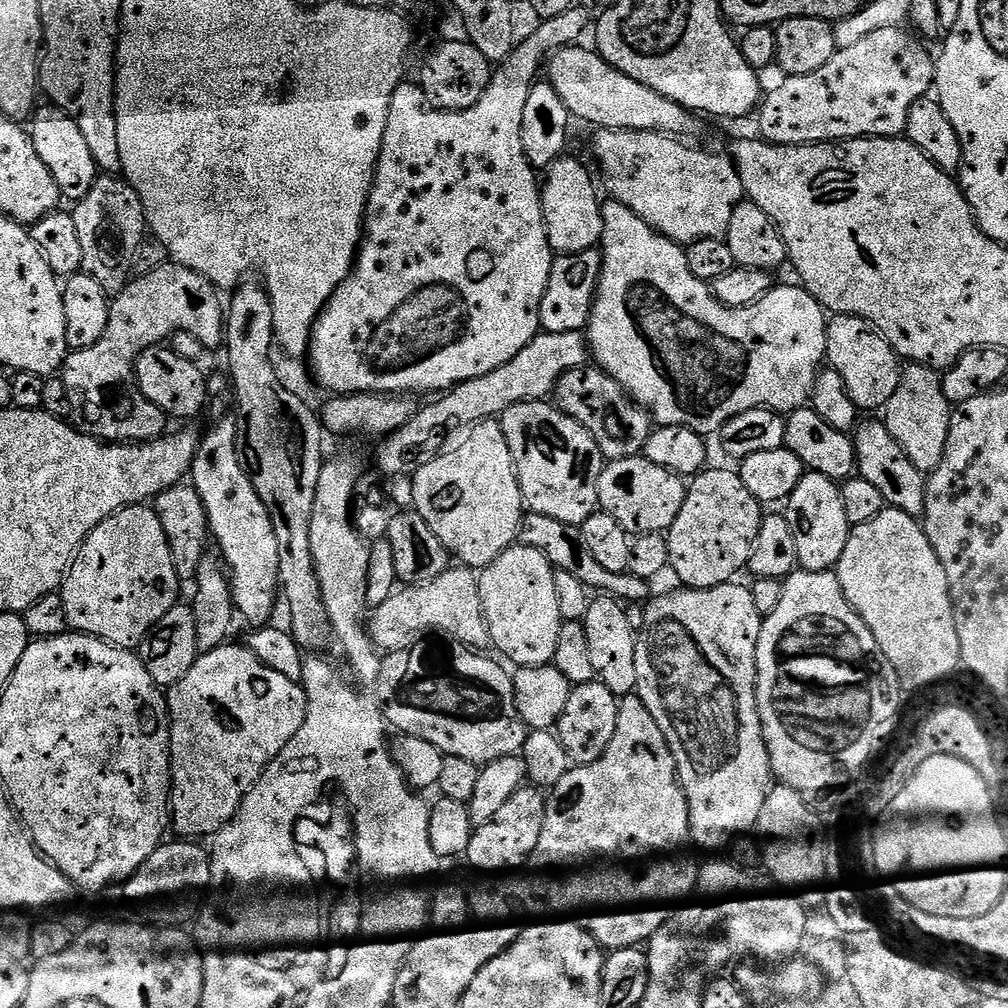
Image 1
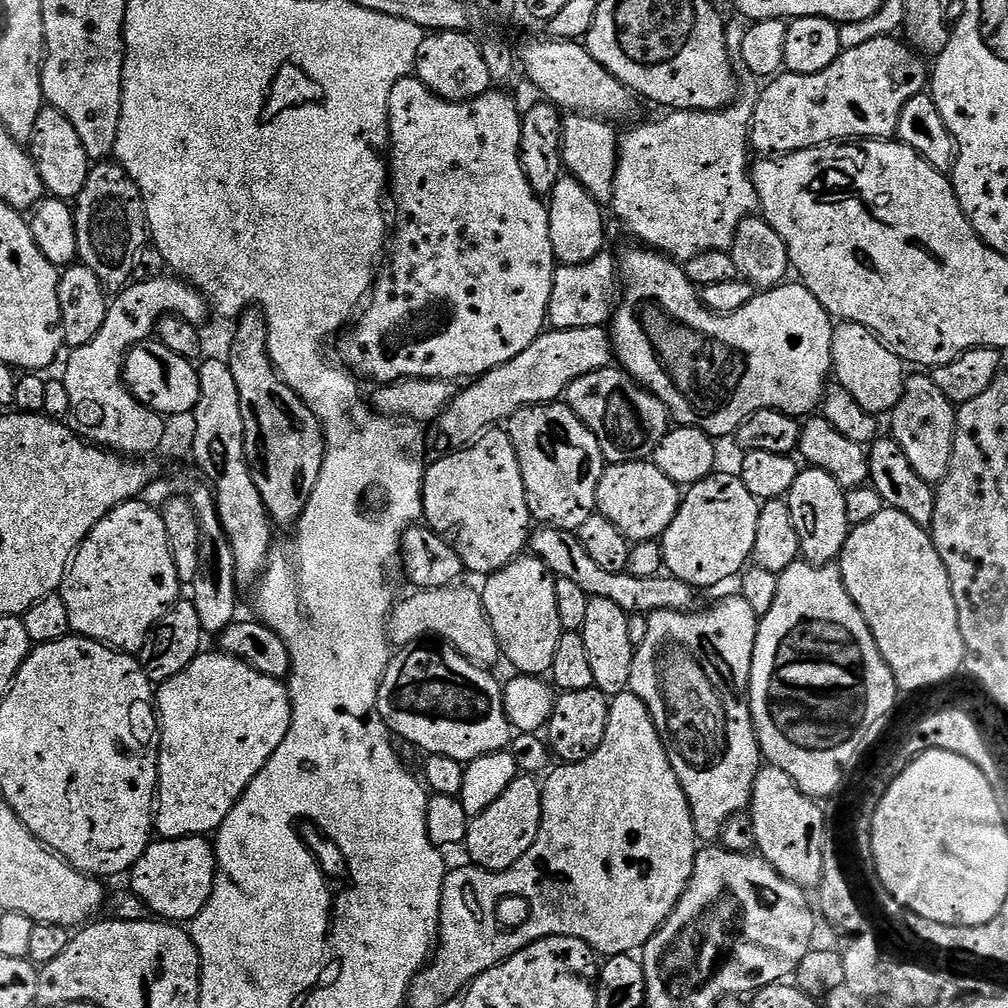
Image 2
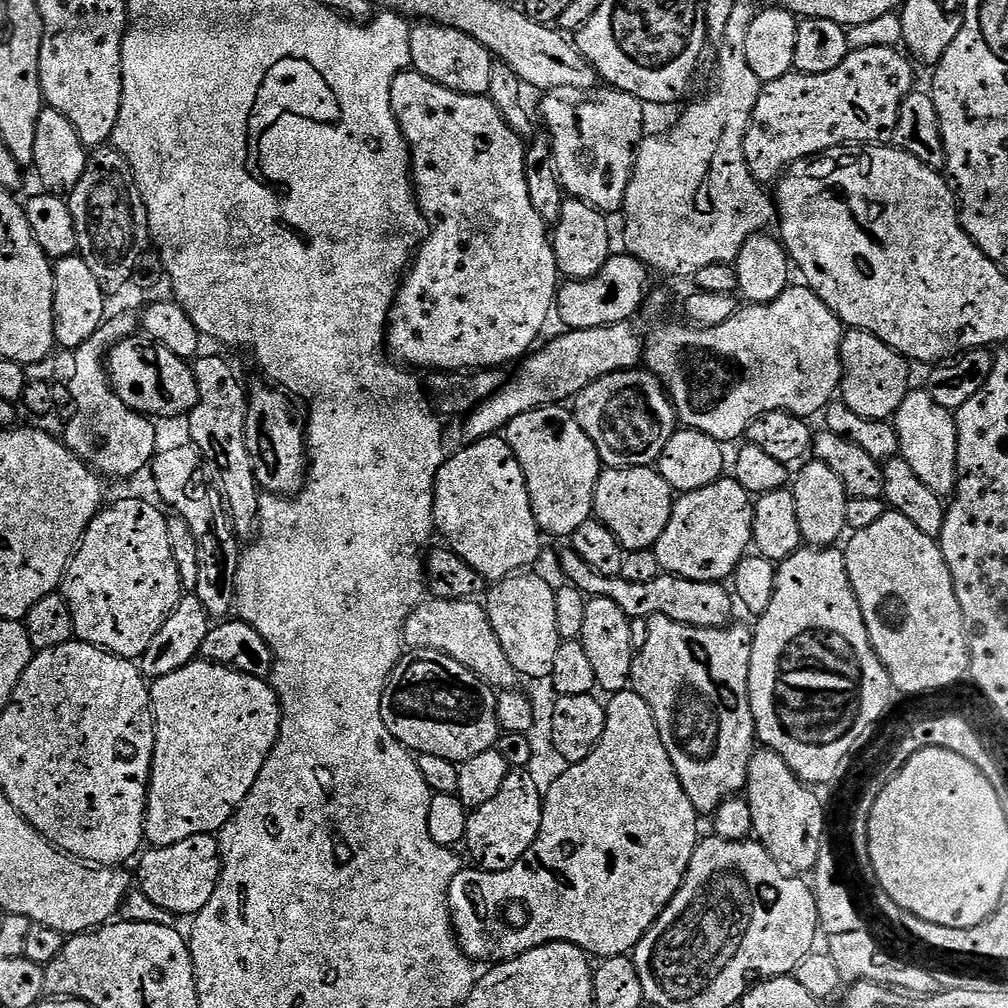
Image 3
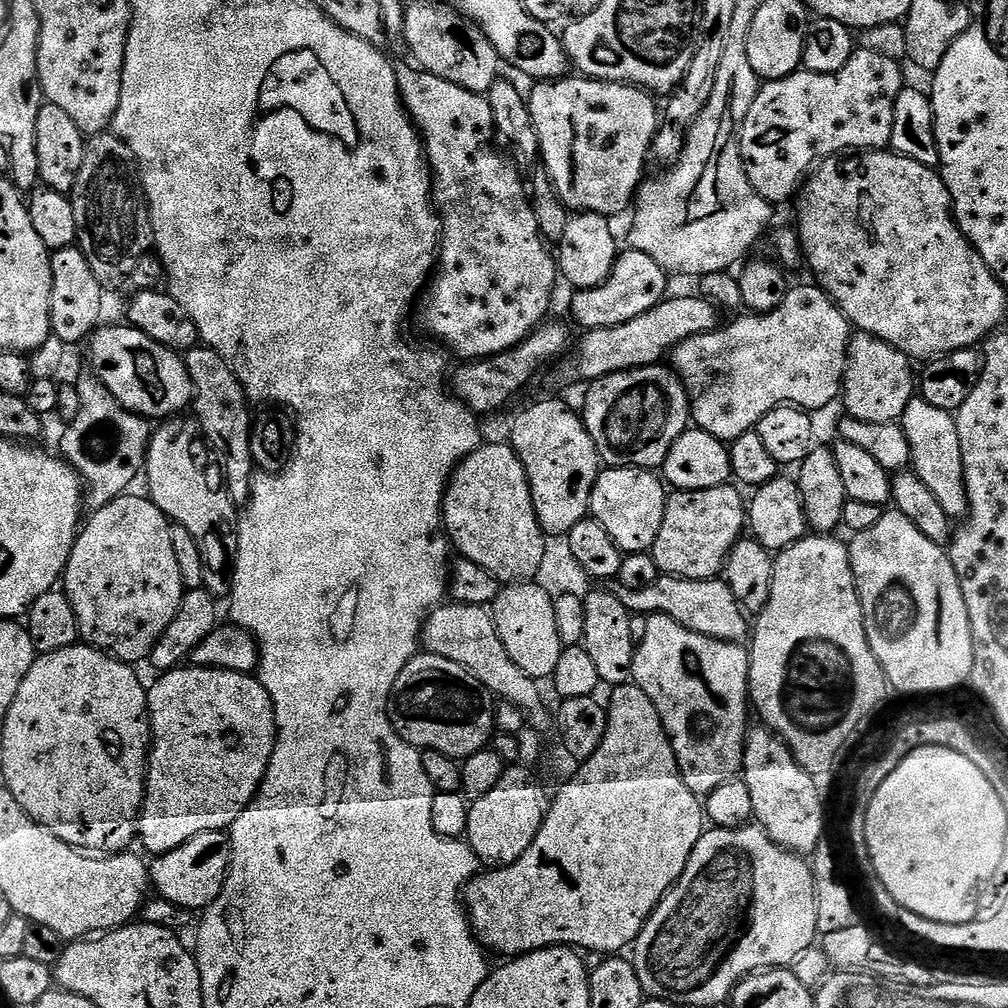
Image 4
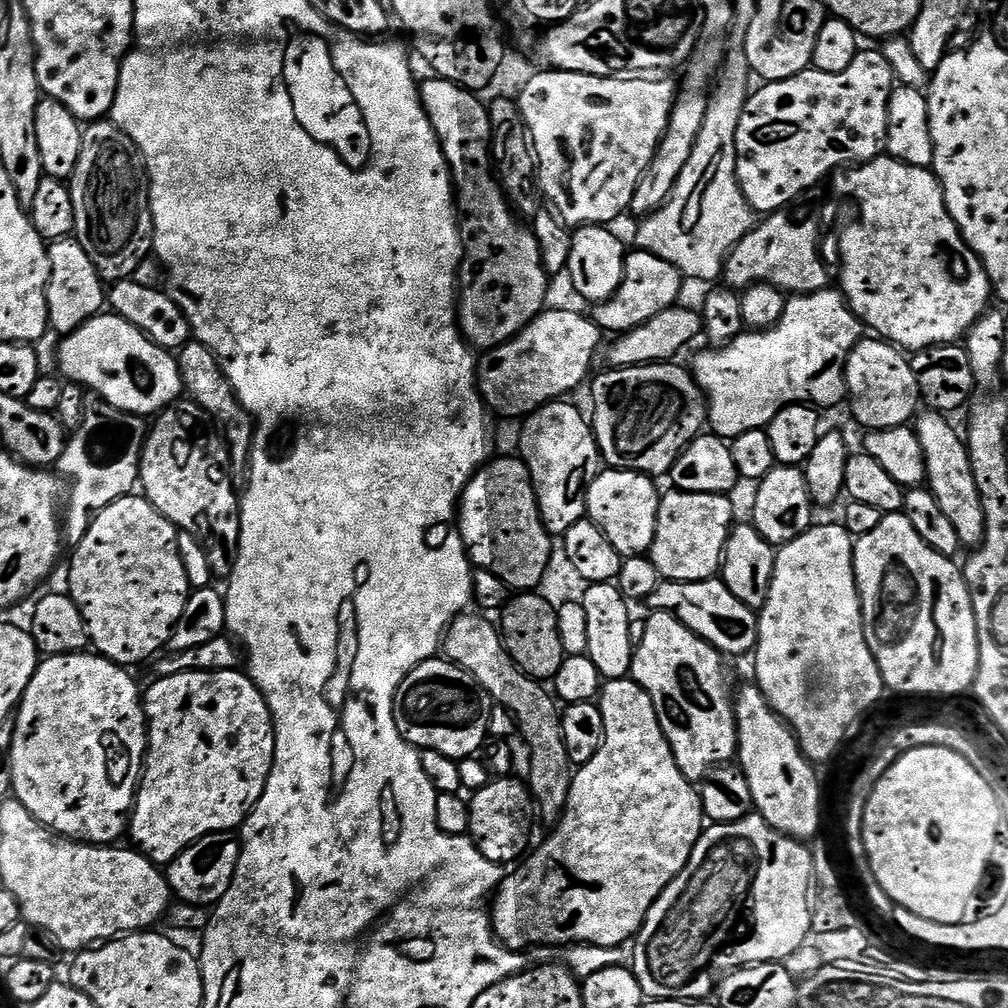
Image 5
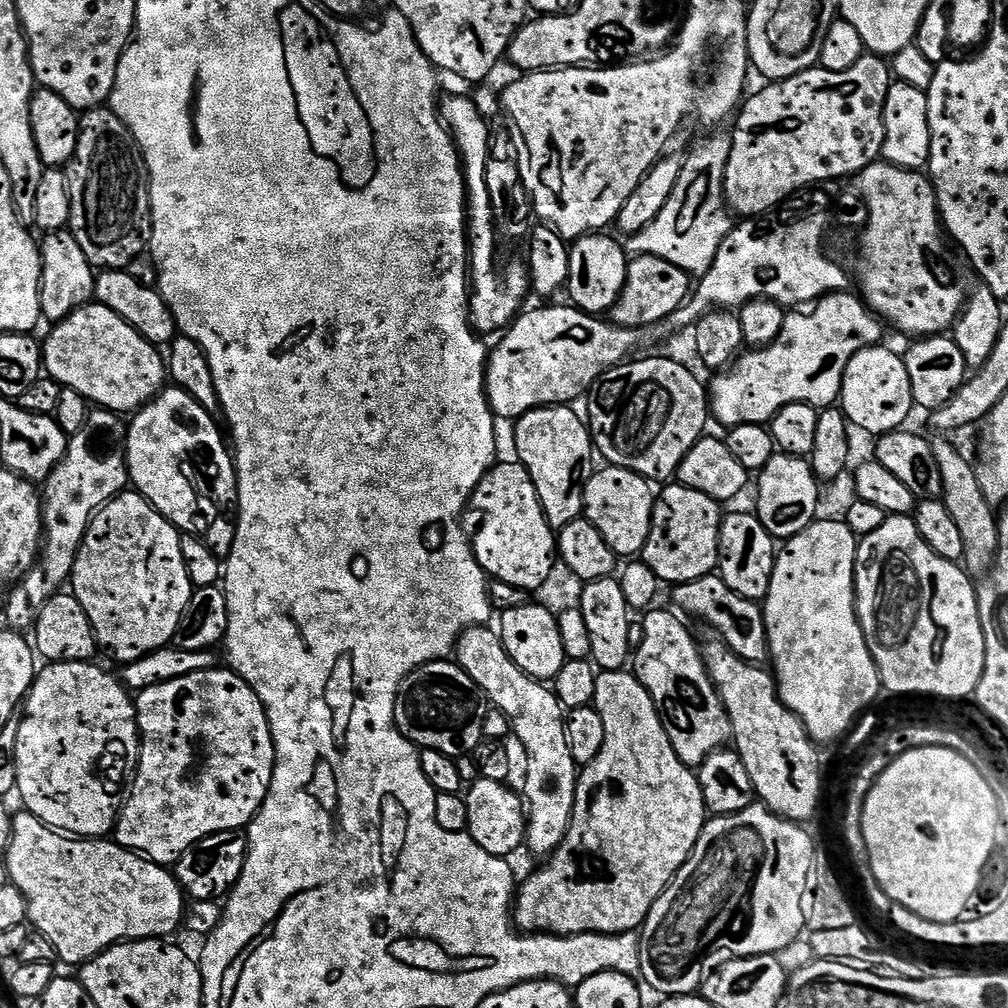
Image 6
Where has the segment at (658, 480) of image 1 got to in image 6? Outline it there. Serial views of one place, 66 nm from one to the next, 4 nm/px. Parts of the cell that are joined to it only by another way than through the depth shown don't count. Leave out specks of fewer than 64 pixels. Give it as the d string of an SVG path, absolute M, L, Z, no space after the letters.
M604 466L601 472L600 469L593 471L586 482L583 519L589 520L594 530L606 538L606 546L614 550L616 557L636 558L643 553L650 538L652 512L656 509L656 496L652 488L653 485L637 472L611 466Z

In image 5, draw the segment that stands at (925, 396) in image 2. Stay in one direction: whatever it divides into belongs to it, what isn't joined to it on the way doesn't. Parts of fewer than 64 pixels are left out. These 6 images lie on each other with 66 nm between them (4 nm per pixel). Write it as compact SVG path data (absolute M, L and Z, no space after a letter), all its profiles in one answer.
M931 410L921 411L914 420L916 437L918 442L922 442L922 454L926 458L926 487L934 494L946 518L950 518L961 545L979 546L984 543L986 510L982 510L982 498L978 494L978 482L974 482L974 470L970 466L965 437L961 433L959 436L955 426L948 420L951 419L945 413Z

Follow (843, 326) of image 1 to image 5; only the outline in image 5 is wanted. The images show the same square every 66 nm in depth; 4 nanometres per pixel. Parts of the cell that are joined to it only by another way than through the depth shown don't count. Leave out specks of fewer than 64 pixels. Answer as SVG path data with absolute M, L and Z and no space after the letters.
M862 338L853 346L844 367L844 383L850 400L852 396L852 412L864 430L905 427L922 404L912 361L888 341L868 339Z

